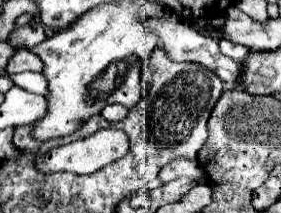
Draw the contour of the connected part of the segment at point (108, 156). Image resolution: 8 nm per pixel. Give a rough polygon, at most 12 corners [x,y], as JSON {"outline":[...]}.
{"outline":[[103,129],[43,155],[39,171],[95,173],[129,151]]}

